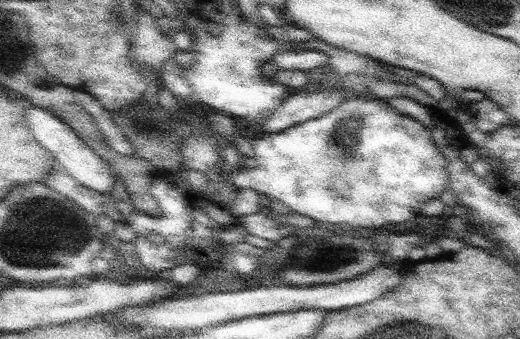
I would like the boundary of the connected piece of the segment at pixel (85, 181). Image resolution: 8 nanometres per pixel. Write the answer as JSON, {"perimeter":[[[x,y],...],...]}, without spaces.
{"perimeter":[[[39,107],[28,108],[26,116],[28,116],[28,122],[30,122],[35,139],[56,157],[57,165],[63,167],[70,176],[90,190],[104,192],[107,196],[112,192],[114,183],[118,179],[116,171],[107,160],[90,148],[67,122],[47,109]]]}

